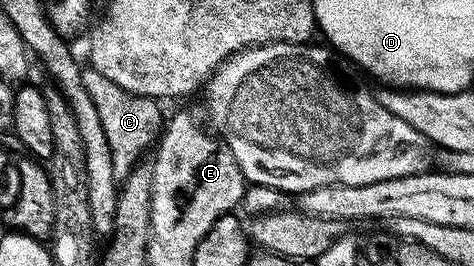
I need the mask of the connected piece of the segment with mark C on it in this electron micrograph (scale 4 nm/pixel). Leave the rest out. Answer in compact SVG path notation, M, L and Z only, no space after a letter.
M87 67L84 68L82 72L85 89L89 93L89 98L93 99L93 106L97 109L98 115L100 115L101 125L105 131L105 138L108 139L109 147L112 149L113 171L115 172L116 178L127 178L128 175L131 174L131 170L140 164L142 157L139 156L141 156L147 148L147 152L152 148L153 142L160 132L161 121L159 125L159 109L155 106L158 104L149 97L129 95L120 85L114 85L105 75L101 75L95 69Z

